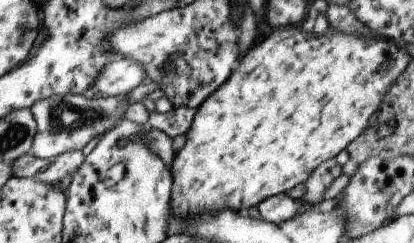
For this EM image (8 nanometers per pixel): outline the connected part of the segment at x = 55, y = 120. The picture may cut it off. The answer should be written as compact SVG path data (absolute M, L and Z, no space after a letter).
M67 93L39 99L29 111L35 120L35 135L28 154L37 159L51 159L65 151L77 151L91 139L102 136L121 120L127 109L126 95L103 96L98 99Z

